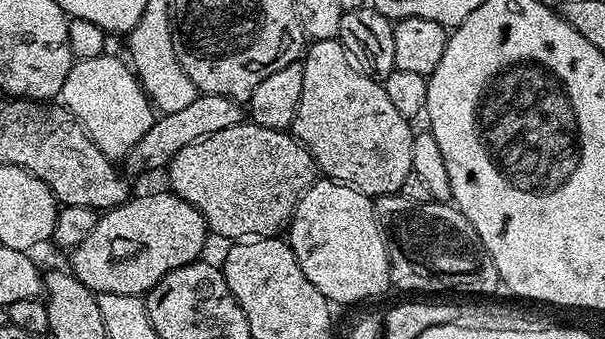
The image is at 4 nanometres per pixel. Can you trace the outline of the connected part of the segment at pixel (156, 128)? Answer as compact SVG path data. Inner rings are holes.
M199 94L191 106L186 106L183 110L175 110L175 114L161 114L154 119L151 130L139 138L139 142L128 156L124 157L124 171L129 172L149 172L152 168L164 169L168 165L169 159L183 146L193 144L196 140L203 140L206 136L215 134L219 130L227 130L227 126L235 126L242 123L243 108L238 101L226 96L207 96Z

